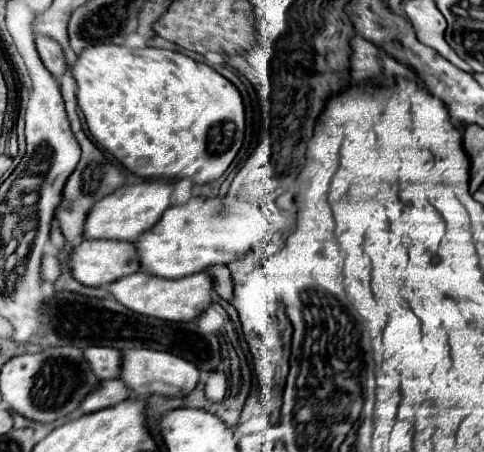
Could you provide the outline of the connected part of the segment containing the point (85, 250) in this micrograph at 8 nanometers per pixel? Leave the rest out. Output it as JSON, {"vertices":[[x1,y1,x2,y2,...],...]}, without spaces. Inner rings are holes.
{"vertices":[[82,240,70,254,70,272,84,286,108,286,138,270,136,248,130,242]]}

